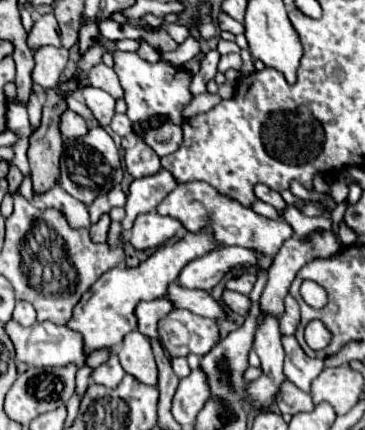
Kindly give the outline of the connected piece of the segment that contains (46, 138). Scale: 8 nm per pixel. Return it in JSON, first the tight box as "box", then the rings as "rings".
{"box":[29,78,81,192],"rings":[[[69,78],[67,82],[59,84],[57,88],[51,88],[47,92],[47,100],[43,104],[43,118],[41,118],[41,126],[31,134],[31,142],[29,142],[29,166],[31,166],[31,180],[33,180],[33,188],[35,192],[45,192],[49,190],[57,178],[59,178],[59,158],[63,152],[63,138],[61,138],[61,130],[59,130],[59,120],[63,116],[63,112],[67,110],[67,102],[65,96],[75,92],[81,86],[81,78]]]}

